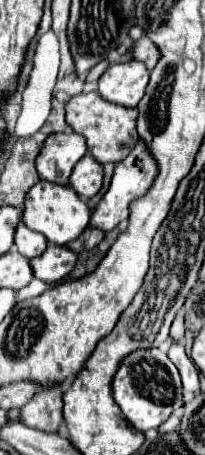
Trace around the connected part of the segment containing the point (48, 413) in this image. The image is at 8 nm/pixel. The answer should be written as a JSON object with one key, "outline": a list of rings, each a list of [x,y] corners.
{"outline":[[[52,386],[34,394],[34,398],[20,408],[20,422],[42,432],[60,432],[62,428],[62,388]]]}

